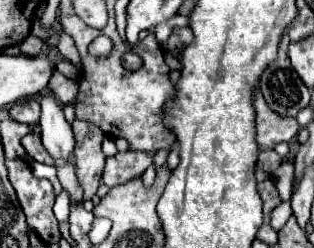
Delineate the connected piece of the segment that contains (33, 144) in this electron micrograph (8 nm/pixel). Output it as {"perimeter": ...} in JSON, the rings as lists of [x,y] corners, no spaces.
{"perimeter":[[[28,133],[28,135],[22,139],[22,145],[24,145],[26,153],[28,153],[32,159],[36,159],[36,161],[40,161],[40,163],[46,163],[46,165],[52,165],[52,157],[46,153],[46,149],[44,149],[44,145],[42,145],[42,141],[40,141],[40,135]]]}

